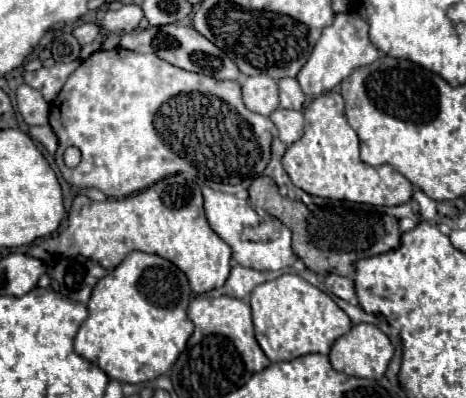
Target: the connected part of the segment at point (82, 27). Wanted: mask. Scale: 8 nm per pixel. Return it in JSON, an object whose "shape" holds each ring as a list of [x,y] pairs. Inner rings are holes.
{"shape":[[[85,22],[85,24],[79,24],[75,30],[73,30],[73,36],[79,40],[81,46],[93,42],[99,34],[99,26],[97,24],[91,24],[91,22]]]}

